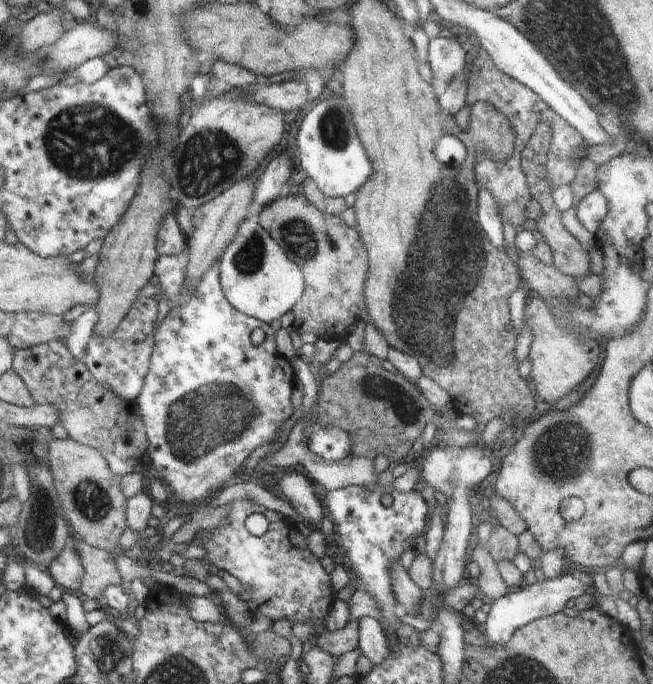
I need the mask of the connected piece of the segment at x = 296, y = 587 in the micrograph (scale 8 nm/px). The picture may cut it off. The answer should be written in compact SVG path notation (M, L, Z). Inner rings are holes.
M238 498L231 502L231 506L228 520L204 531L208 539L201 545L206 550L205 558L216 569L228 571L242 582L246 588L242 600L255 619L269 621L270 629L280 620L286 620L290 626L309 623L314 628L313 637L328 632L326 616L337 598L331 588L330 573L308 548L308 538L280 512L269 510L254 500ZM254 512L264 514L268 519L268 531L262 536L251 534L244 526L248 516Z

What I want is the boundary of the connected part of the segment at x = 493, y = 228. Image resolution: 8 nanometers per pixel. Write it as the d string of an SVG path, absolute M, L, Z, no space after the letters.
M479 188L477 200L477 214L478 222L484 230L484 234L488 236L488 240L496 246L501 248L504 246L502 234L502 218L500 216L500 206L496 202L496 198L486 190L486 188Z

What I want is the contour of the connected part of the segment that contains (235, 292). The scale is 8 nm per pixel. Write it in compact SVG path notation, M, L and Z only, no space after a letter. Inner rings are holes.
M250 218L240 224L236 238L224 250L220 258L218 274L226 300L252 318L265 323L278 320L292 310L306 290L302 270L284 256L282 248L270 238L270 234Z

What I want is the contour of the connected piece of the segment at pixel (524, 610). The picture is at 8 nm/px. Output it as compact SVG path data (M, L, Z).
M571 572L561 574L559 578L545 579L534 582L532 585L525 584L522 589L511 590L506 595L497 598L493 605L486 607L488 618L479 625L482 636L486 638L486 646L502 646L508 642L518 628L540 617L549 617L560 612L570 598L578 598L587 590L587 586L571 575Z

